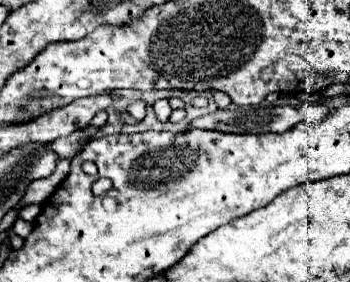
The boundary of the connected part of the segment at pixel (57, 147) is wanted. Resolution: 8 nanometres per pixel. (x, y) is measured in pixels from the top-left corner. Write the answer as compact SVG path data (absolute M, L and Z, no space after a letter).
M83 129L83 131L77 131L77 133L71 133L69 137L63 137L63 139L57 139L57 141L53 141L49 147L53 149L53 151L57 151L57 155L61 157L61 159L65 159L65 157L73 157L73 155L77 155L79 153L79 139L83 139L83 137L89 137L91 139L91 135L95 133L95 129Z

